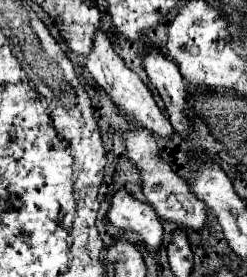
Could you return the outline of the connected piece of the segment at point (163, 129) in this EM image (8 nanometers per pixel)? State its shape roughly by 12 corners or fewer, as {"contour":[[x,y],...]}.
{"contour":[[108,34],[86,56],[92,78],[130,124],[174,134],[150,88],[114,52]]}

